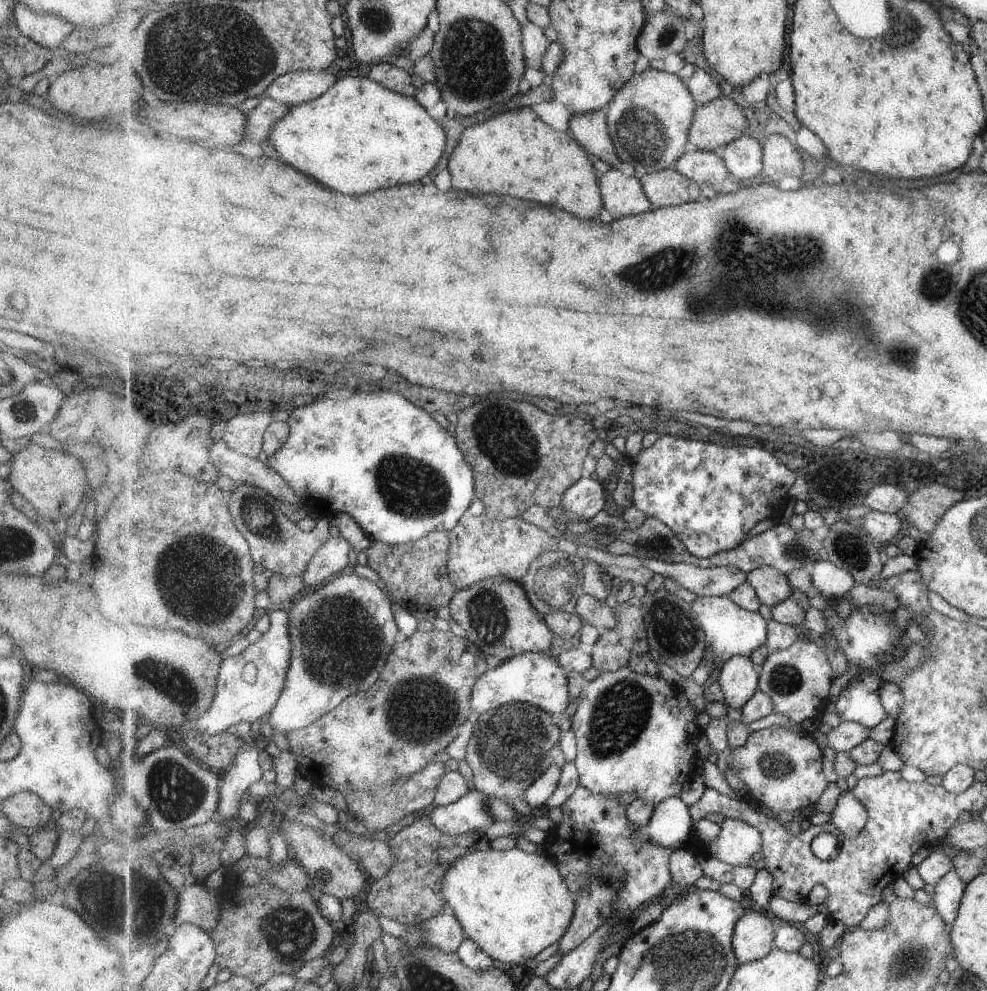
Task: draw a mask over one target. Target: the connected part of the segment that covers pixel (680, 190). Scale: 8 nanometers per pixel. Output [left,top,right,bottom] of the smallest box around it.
[639,169,701,210]

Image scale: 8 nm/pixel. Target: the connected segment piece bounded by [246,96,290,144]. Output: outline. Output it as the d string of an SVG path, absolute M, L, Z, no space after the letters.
M265 96L260 103L248 112L247 140L260 144L263 140L268 140L273 132L273 126L289 114L290 106Z

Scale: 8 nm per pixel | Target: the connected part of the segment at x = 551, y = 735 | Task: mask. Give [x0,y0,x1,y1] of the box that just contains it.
[466,702,562,819]

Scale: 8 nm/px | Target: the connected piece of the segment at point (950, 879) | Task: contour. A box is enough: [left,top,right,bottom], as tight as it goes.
[931,869,967,926]

